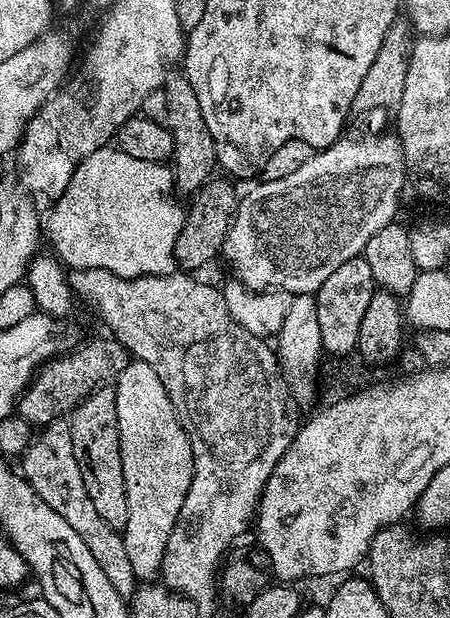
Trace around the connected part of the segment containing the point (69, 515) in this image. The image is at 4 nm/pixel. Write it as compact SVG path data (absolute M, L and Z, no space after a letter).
M59 420L41 427L33 435L32 441L20 456L20 473L27 484L76 531L76 536L88 544L96 564L100 564L104 576L108 576L108 584L116 588L123 600L134 597L136 579L132 572L132 564L128 561L128 552L124 549L122 534L113 530L96 512L92 505L92 496L88 496L88 488L84 488L84 476L80 472L80 464L76 460L76 452L72 452L72 432L69 421Z

